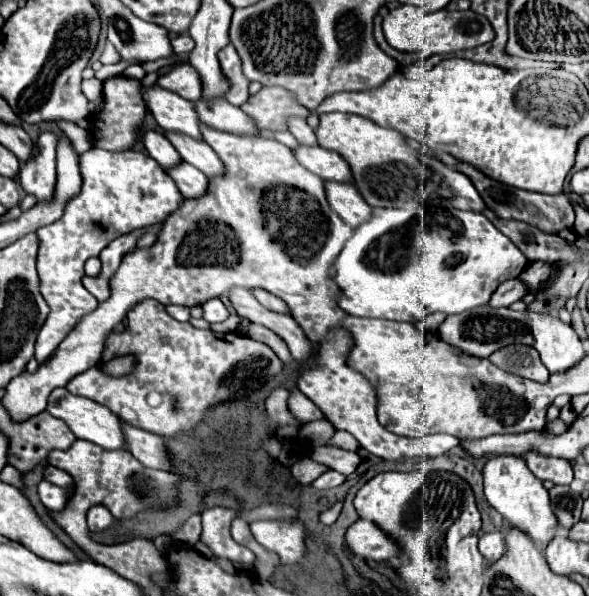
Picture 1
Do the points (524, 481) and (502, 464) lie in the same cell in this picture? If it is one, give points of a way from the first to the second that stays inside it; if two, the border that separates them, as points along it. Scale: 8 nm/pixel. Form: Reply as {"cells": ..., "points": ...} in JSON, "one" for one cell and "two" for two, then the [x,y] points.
{"cells":"one","points":[[514,467]]}

